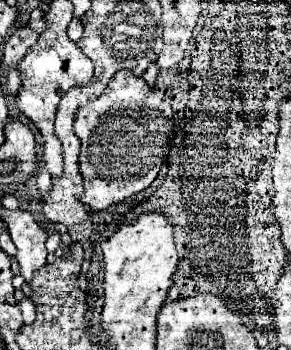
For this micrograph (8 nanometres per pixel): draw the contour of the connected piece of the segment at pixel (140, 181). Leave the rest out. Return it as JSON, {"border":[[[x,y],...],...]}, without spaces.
{"border":[[[120,70],[120,74],[116,74],[116,78],[108,84],[108,88],[94,102],[80,106],[74,114],[74,132],[80,140],[78,166],[84,178],[82,202],[90,206],[92,210],[104,210],[148,188],[156,180],[156,174],[160,174],[158,172],[160,166],[164,166],[164,154],[172,150],[172,130],[176,130],[176,122],[172,116],[174,116],[174,110],[172,110],[170,98],[160,88],[146,86],[146,82],[140,76],[136,76],[132,70]]]}

